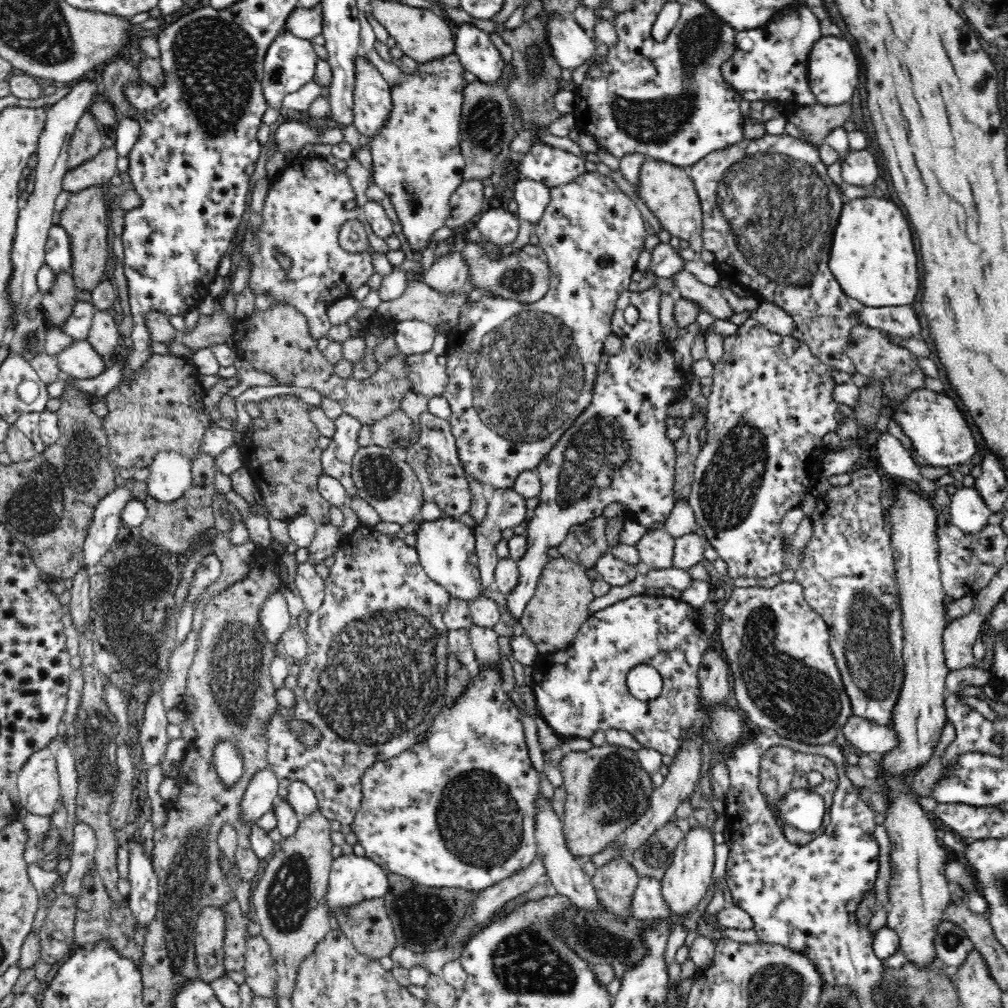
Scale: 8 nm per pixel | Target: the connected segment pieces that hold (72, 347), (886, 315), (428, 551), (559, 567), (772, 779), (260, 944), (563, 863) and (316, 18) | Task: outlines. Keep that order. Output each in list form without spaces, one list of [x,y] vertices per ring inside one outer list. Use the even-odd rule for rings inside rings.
[[[86,340],[73,341],[55,358],[61,372],[72,378],[94,378],[109,364]]]
[[[912,305],[868,308],[862,306],[857,312],[860,324],[879,329],[901,342],[916,339],[921,324]]]
[[[445,515],[436,520],[420,518],[414,535],[420,565],[426,574],[435,583],[446,588],[452,597],[469,602],[476,599],[483,588],[479,575],[473,528],[456,517]]]
[[[562,556],[549,559],[538,579],[535,595],[518,622],[540,653],[560,651],[572,644],[577,630],[589,617],[588,604],[594,600],[591,586],[592,580],[580,563]]]
[[[772,746],[768,752],[764,754],[760,767],[760,789],[764,793],[764,797],[769,802],[776,802],[778,798],[784,797],[790,790],[805,789],[816,792],[819,796],[824,797],[824,805],[826,814],[824,815],[823,826],[816,833],[804,834],[802,830],[794,828],[786,828],[783,830],[785,837],[795,845],[805,845],[816,839],[824,833],[826,826],[830,824],[830,806],[832,806],[834,794],[838,790],[840,784],[840,776],[834,762],[826,756],[816,755],[813,753],[802,753],[786,746]],[[811,772],[819,772],[822,775],[822,782],[818,786],[812,786],[808,775]]]
[[[262,935],[247,940],[242,974],[253,996],[275,996],[279,974],[276,972],[274,961],[270,958],[270,947]]]
[[[539,793],[536,796],[536,800],[534,800],[536,812],[534,838],[537,844],[537,855],[540,855],[542,865],[546,869],[544,880],[550,881],[554,893],[568,897],[571,904],[575,904],[578,908],[583,908],[584,910],[597,910],[600,912],[602,907],[598,905],[600,901],[596,899],[596,892],[590,876],[587,876],[582,871],[578,858],[574,857],[568,850],[566,839],[564,839],[563,822],[560,821],[554,810],[557,803],[551,799]]]
[[[320,4],[311,9],[297,6],[286,18],[282,33],[290,33],[296,38],[307,41],[322,33],[322,7]]]

